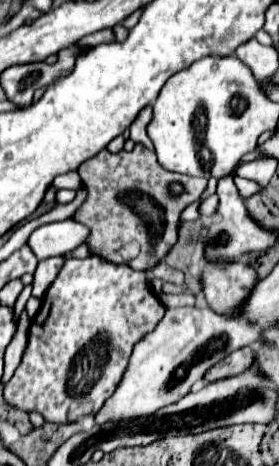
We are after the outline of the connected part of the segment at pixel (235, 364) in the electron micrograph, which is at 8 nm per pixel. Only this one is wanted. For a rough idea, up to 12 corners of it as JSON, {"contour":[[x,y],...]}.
{"contour":[[243,347],[221,359],[205,373],[205,381],[219,381],[249,369],[253,349]]}

